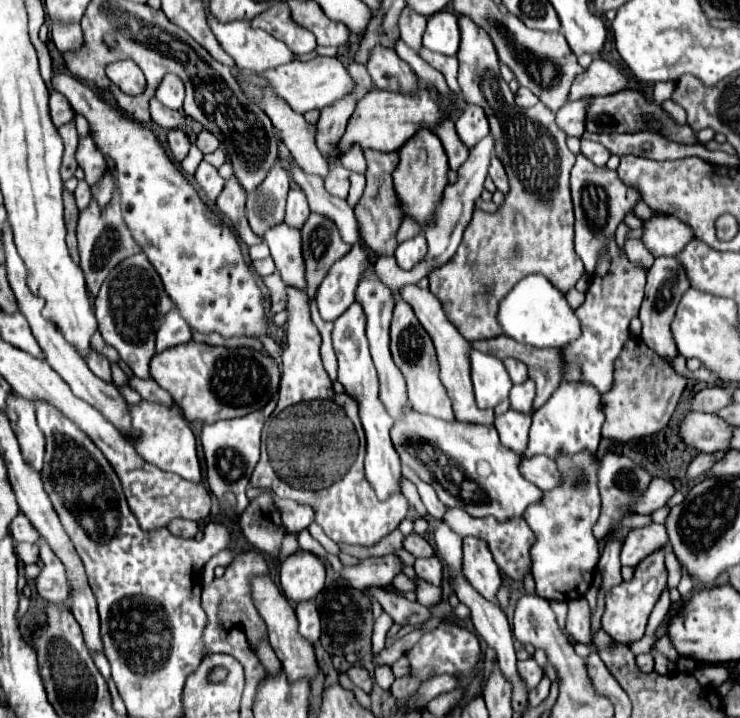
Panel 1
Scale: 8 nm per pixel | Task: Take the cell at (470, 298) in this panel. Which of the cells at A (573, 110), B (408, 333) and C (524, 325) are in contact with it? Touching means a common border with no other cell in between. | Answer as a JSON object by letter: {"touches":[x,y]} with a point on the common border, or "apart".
{"A":{"touches":[558,126]},"B":"apart","C":{"touches":[515,285]}}

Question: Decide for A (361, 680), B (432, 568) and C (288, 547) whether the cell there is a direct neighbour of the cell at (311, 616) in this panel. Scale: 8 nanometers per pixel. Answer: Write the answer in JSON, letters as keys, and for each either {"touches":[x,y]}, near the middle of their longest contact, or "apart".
{"A":"apart","B":"apart","C":"apart"}

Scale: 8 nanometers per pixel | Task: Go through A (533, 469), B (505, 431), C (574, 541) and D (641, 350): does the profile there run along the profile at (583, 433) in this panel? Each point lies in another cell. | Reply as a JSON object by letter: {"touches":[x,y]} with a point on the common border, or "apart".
{"A":{"touches":[541,454]},"B":{"touches":[528,434]},"C":{"touches":[576,454]},"D":{"touches":[603,414]}}

